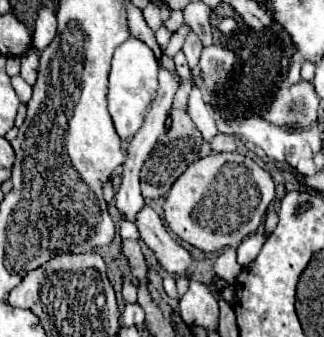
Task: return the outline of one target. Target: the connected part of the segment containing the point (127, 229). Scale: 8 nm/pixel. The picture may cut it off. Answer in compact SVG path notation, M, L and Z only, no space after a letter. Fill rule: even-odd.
M128 220L121 221L120 234L122 240L133 239L137 241L140 238L136 225Z

